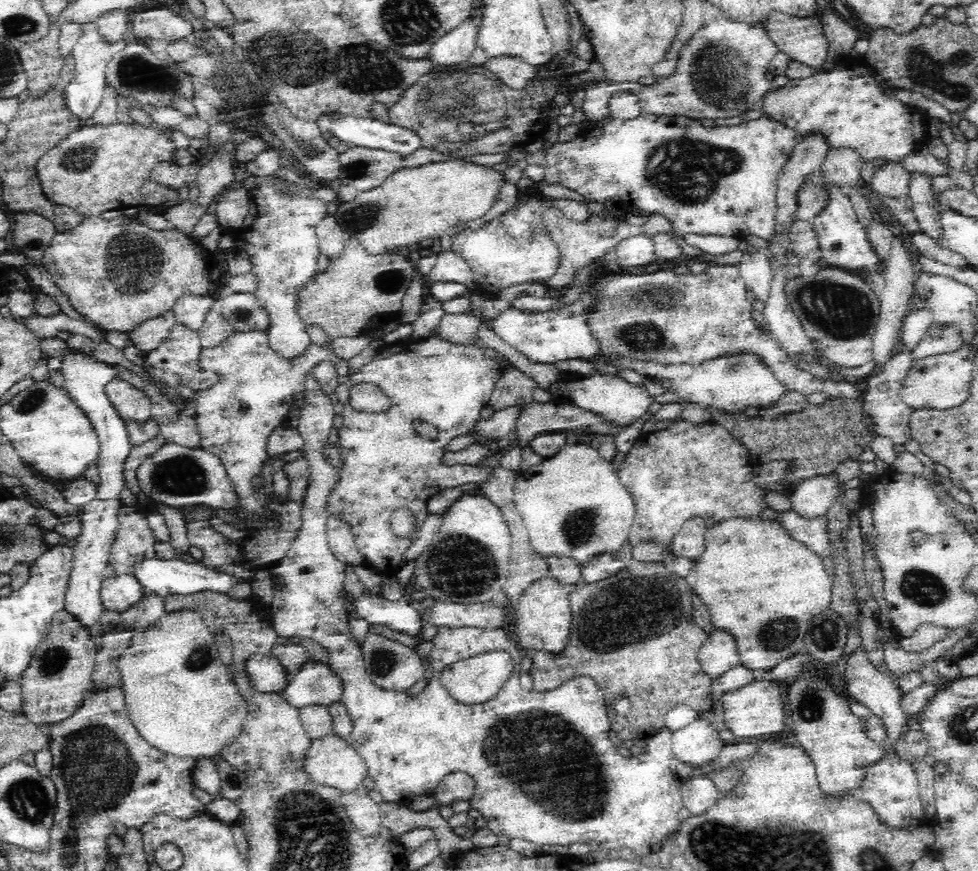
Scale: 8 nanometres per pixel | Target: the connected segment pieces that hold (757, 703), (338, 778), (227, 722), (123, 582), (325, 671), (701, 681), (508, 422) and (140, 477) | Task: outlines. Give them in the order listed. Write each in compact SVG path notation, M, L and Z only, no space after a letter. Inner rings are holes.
M761 675L752 679L748 684L740 686L740 688L735 689L733 692L726 692L721 698L721 705L723 708L723 719L725 720L726 726L737 739L746 738L759 738L761 736L768 736L769 734L773 737L781 735L787 726L784 723L786 718L784 717L784 705L786 703L781 697L780 688L777 681L768 680Z
M334 734L311 739L304 755L303 767L312 782L325 788L338 788L342 792L354 792L367 775L366 763L354 746Z
M193 608L166 611L144 630L137 630L131 645L120 656L118 669L130 720L140 735L162 752L212 759L223 746L235 741L249 715L246 700L232 678L229 665L222 662L213 630Z
M129 573L100 580L99 596L103 607L108 611L124 612L140 598L142 591L140 583Z
M308 662L302 672L290 679L285 697L290 705L298 708L307 704L328 706L339 701L342 685L324 663Z
M631 560L625 568L622 568L615 576L607 577L605 580L599 582L580 585L569 596L572 612L572 631L569 634L568 642L562 651L562 654L550 654L549 652L538 651L531 653L533 658L533 665L528 671L534 681L533 691L535 692L549 692L559 688L567 680L574 677L589 676L593 678L598 684L598 687L603 691L608 703L609 719L611 722L611 729L617 732L617 735L622 741L633 740L635 742L642 739L647 740L649 737L658 732L667 721L667 714L672 708L678 706L688 706L697 710L698 712L710 710L713 707L713 699L711 694L712 677L708 676L701 668L697 659L697 654L702 648L704 641L707 639L707 634L698 627L693 620L693 602L694 596L688 592L688 584L685 578L677 576L666 570L662 563L640 562L638 560Z
M520 403L496 411L490 418L478 420L478 424L474 426L474 431L488 435L496 442L498 438L506 437L509 432L516 428L520 414L524 412L526 406L526 403Z
M164 442L154 452L142 458L136 468L136 478L140 492L144 492L154 503L166 507L178 508L195 504L229 510L235 507L234 485L227 477L222 461L199 446L187 447Z

